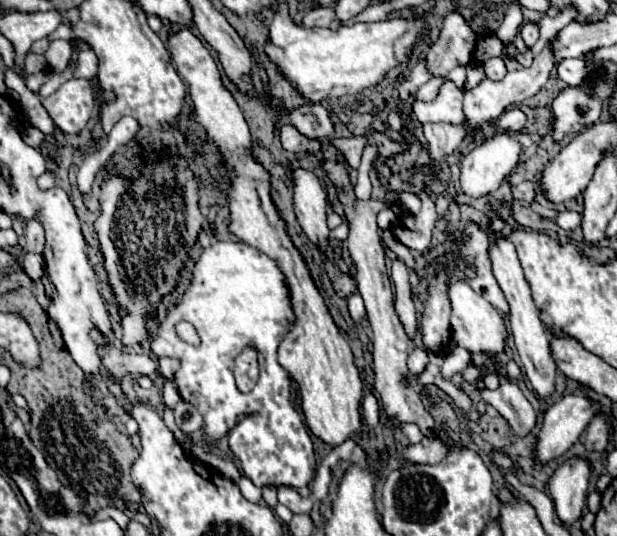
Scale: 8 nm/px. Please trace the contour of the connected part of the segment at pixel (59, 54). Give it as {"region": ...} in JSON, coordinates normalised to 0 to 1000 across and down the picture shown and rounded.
{"region":[[[89,73],[83,76],[73,106],[76,106],[76,121],[86,136],[99,136],[109,129],[109,118],[112,118],[112,106],[115,106],[118,91],[115,91],[115,80],[112,76],[102,76],[102,73]]]}

